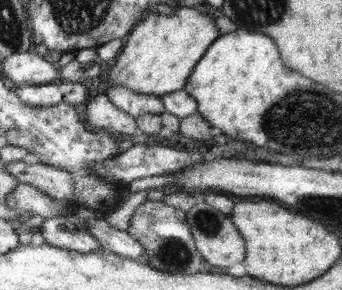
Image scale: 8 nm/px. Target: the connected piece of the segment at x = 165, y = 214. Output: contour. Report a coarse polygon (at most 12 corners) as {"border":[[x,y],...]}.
{"border":[[140,204],[127,232],[164,273],[213,268],[195,247],[187,213]]}

